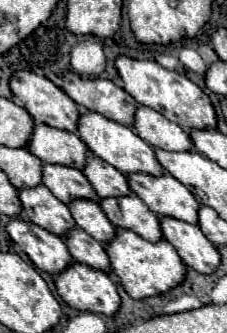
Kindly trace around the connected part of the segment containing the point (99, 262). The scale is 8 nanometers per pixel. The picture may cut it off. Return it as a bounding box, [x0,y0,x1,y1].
[65,228,111,274]

